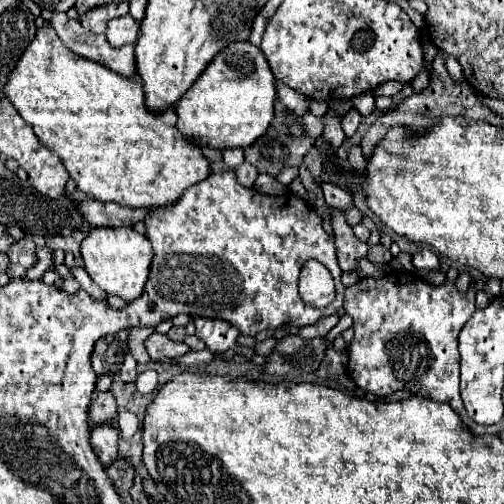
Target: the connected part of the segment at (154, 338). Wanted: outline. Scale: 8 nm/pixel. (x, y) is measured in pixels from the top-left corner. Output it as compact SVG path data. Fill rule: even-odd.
M152 332L146 342L146 352L150 354L150 360L176 360L180 356L184 356L190 348L184 344L184 342L172 342L166 334L158 334L158 332Z

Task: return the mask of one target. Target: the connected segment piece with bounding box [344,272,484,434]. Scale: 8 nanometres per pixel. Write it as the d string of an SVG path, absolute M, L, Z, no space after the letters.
M408 272L388 274L384 278L362 278L356 284L348 286L344 292L344 308L354 320L354 338L348 346L346 368L356 386L376 396L392 396L396 390L410 390L414 396L446 402L474 434L482 434L484 426L468 418L458 392L458 334L464 322L468 322L468 318L476 312L474 298L476 288L472 284L468 292L462 294L456 290L454 282L434 286L422 282L418 276L412 276Z

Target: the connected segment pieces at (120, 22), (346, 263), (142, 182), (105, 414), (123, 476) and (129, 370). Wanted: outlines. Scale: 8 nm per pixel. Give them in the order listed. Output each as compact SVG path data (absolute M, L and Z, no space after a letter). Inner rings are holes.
M126 14L108 22L106 38L114 48L118 48L124 44L134 44L138 40L138 32L140 32L140 24L130 14Z
M330 208L330 216L332 216L332 230L334 230L334 244L336 244L338 266L344 272L356 270L358 260L362 256L366 256L366 252L368 252L368 244L360 242L354 236L352 226L344 218L344 210Z
M42 26L38 28L36 32L36 38L30 42L30 46L24 50L22 58L18 60L18 66L14 68L14 74L10 74L10 84L6 84L4 88L6 96L10 98L10 102L14 104L14 108L18 110L18 114L24 118L24 122L28 126L34 128L36 136L40 138L40 142L52 150L54 154L58 154L66 166L66 170L70 172L70 178L76 182L76 186L88 194L90 198L94 200L100 200L100 202L116 202L116 204L122 204L122 206L128 206L128 208L160 208L160 206L172 206L174 202L178 202L178 198L182 196L182 192L198 182L202 182L204 178L210 176L210 162L206 160L206 156L202 154L200 146L196 146L192 140L188 140L176 126L176 110L172 108L166 108L158 114L150 112L146 102L144 102L144 90L142 90L142 78L136 76L136 78L126 78L126 76L120 76L120 74L114 74L110 68L94 62L94 60L88 60L88 58L80 58L78 54L70 52L62 40L58 38L58 34L54 32L52 26Z
M102 392L96 394L90 406L90 422L98 424L98 422L110 422L116 416L116 400L112 396L112 392Z
M116 460L108 468L108 478L116 490L130 490L134 484L134 466L128 460Z
M128 352L126 358L124 358L124 382L130 382L130 380L136 380L136 360L134 356Z

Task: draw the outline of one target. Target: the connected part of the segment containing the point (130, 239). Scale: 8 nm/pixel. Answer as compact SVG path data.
M92 228L80 248L84 270L106 294L120 296L126 302L142 294L152 262L152 246L146 236L134 232L132 228Z

